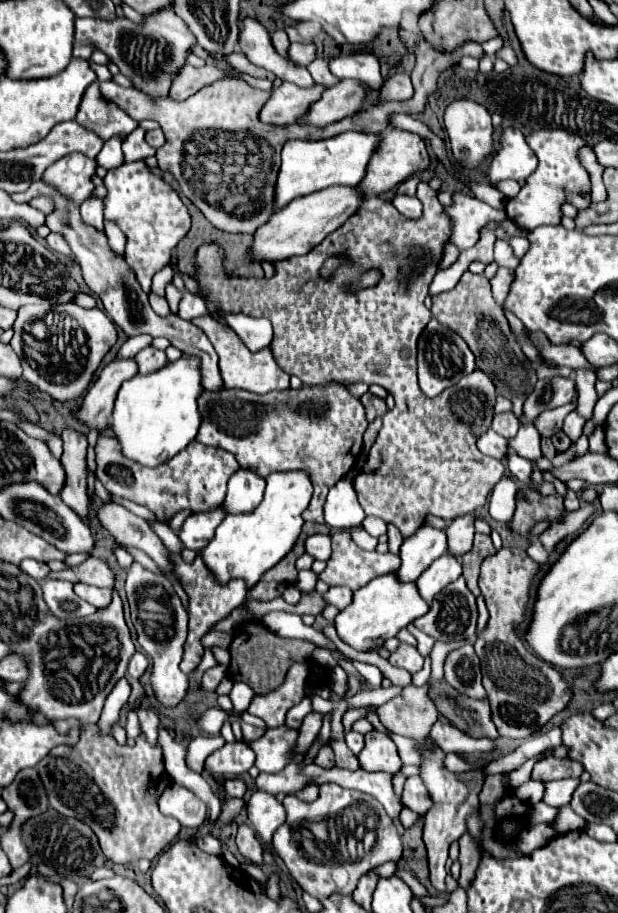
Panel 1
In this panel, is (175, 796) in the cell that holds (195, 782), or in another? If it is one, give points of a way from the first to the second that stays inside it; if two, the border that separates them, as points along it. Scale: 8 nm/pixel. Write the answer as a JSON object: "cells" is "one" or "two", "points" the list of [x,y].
{"cells":"two","points":[[172,783],[180,784],[181,786],[184,786],[185,788],[192,790],[197,795],[197,798],[200,798],[203,802],[205,802],[207,808]]}

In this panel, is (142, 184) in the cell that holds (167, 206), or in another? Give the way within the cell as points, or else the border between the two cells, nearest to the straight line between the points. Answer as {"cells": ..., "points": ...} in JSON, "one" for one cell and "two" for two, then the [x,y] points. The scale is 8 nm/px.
{"cells":"one","points":[[159,199]]}

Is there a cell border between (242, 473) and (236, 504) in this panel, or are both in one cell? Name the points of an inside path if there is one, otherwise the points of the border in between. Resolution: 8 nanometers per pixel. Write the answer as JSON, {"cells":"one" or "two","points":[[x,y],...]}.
{"cells":"one","points":[[239,489]]}

